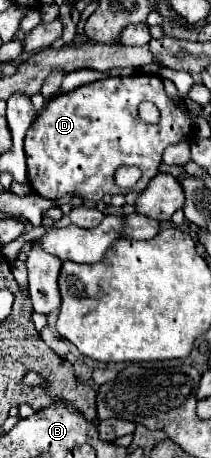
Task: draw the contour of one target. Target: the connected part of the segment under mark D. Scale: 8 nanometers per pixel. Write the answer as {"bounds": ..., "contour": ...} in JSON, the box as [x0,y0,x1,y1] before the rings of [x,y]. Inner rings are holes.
{"bounds":[25,74,191,202],"contour":[[[133,74],[83,84],[73,92],[51,98],[27,130],[25,156],[29,186],[35,194],[51,200],[77,192],[91,202],[101,202],[105,194],[141,192],[157,174],[163,150],[191,138],[191,120],[181,106],[175,106],[167,98],[161,76]],[[143,100],[149,100],[159,108],[161,120],[157,124],[147,124],[139,118],[137,106]],[[121,166],[137,166],[143,172],[137,186],[121,190],[115,184],[113,176]]]}

